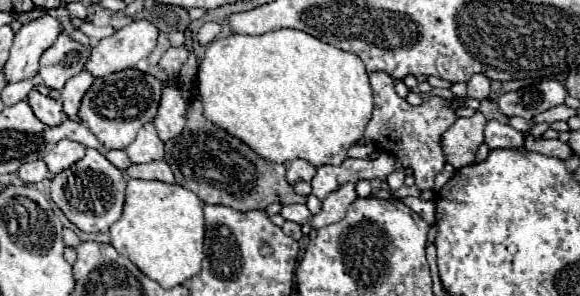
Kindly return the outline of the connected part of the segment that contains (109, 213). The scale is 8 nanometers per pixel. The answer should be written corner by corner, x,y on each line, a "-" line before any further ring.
87,148
87,154
79,162
51,180
51,198
79,230
107,232
111,224
115,224
123,214
125,186
125,174
117,166
113,166
101,152

